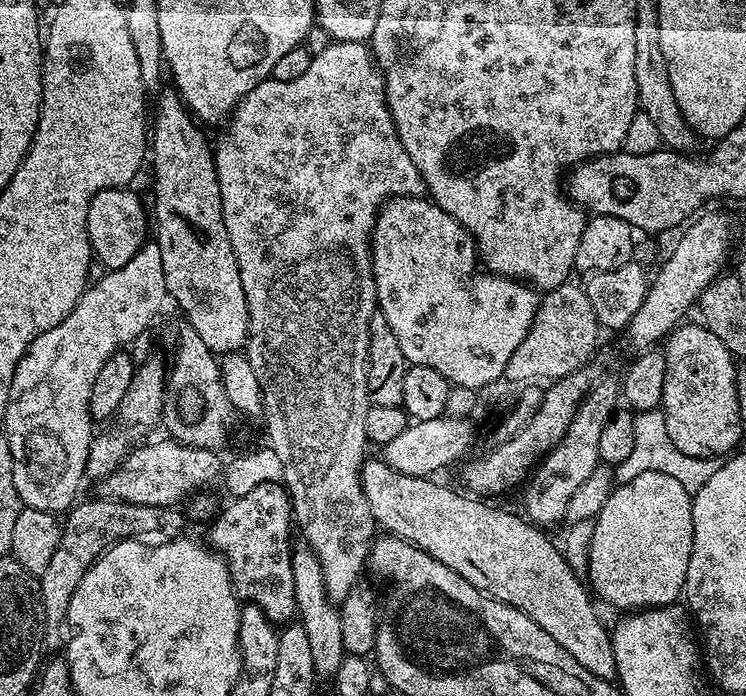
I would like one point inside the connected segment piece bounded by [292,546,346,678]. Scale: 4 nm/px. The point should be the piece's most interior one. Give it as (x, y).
(320, 617)

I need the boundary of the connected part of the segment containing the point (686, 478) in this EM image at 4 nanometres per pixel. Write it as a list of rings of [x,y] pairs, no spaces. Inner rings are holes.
[[[644,411],[635,415],[634,426],[634,449],[633,453],[626,458],[626,461],[613,467],[613,481],[617,485],[633,481],[639,474],[662,473],[669,474],[672,478],[678,478],[689,495],[695,495],[698,490],[706,484],[711,475],[721,469],[723,459],[717,455],[706,457],[688,455],[678,450],[670,437],[666,427],[666,420],[663,411]]]

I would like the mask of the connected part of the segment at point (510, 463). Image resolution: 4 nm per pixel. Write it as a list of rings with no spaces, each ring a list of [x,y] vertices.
[[[588,370],[571,372],[569,376],[551,381],[543,389],[539,410],[531,416],[528,425],[524,429],[500,442],[504,444],[498,445],[493,452],[488,452],[485,456],[470,461],[461,470],[460,476],[464,479],[465,484],[463,487],[469,493],[479,494],[484,498],[494,498],[492,496],[498,492],[504,492],[507,488],[512,488],[518,483],[521,485],[529,477],[533,469],[544,460],[545,456],[567,434],[570,424],[575,420],[575,414],[579,410],[581,401],[591,391],[593,385],[594,377],[592,378]]]

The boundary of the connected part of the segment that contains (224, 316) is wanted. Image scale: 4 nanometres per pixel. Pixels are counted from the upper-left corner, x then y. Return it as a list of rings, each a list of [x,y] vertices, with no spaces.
[[[164,90],[155,97],[155,100],[156,124],[154,120],[150,128],[152,204],[156,207],[154,243],[162,254],[166,290],[171,303],[176,303],[184,311],[184,316],[188,319],[187,327],[192,328],[194,334],[202,338],[202,342],[206,342],[209,350],[217,354],[239,352],[245,347],[248,339],[248,299],[242,286],[234,250],[230,246],[230,234],[226,234],[214,152],[210,144],[204,141],[197,121],[181,100],[179,92]]]

